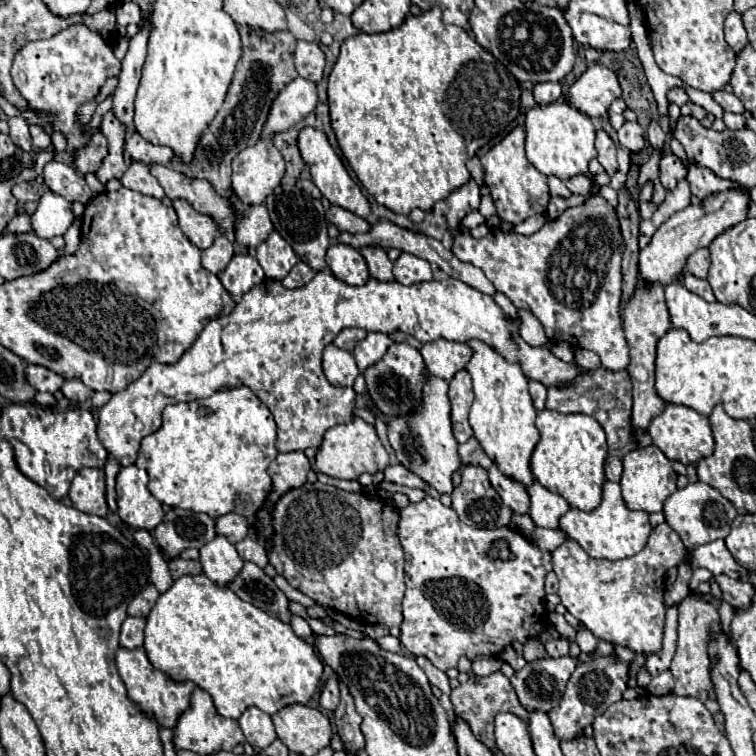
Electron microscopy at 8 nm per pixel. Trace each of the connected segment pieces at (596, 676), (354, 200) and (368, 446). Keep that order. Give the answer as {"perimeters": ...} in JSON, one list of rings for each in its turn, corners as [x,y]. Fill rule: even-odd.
{"perimeters":[[[[614,654],[590,660],[586,664],[578,664],[572,672],[562,702],[548,712],[548,718],[554,726],[554,734],[558,740],[572,740],[584,734],[582,730],[592,724],[592,720],[614,702],[622,700],[622,692],[626,690],[628,682],[628,662],[620,662],[614,658]]],[[[302,128],[298,134],[298,148],[300,148],[300,156],[304,160],[304,164],[310,168],[312,174],[312,182],[320,188],[322,196],[330,202],[330,204],[338,204],[350,212],[354,212],[360,218],[368,218],[370,214],[370,204],[366,200],[366,196],[362,194],[360,186],[350,178],[350,174],[346,172],[342,160],[336,156],[336,152],[332,150],[332,146],[328,144],[328,138],[322,130],[316,128]]],[[[354,418],[348,424],[340,424],[334,428],[328,428],[322,444],[316,452],[316,468],[318,472],[324,472],[332,478],[344,478],[344,480],[358,480],[360,474],[376,474],[378,470],[384,470],[388,466],[388,452],[384,450],[380,438],[376,436],[374,426],[366,424],[362,418]]]]}

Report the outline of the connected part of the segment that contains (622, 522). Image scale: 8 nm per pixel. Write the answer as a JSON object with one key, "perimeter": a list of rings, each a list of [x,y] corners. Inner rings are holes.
{"perimeter":[[[606,482],[600,506],[592,512],[580,512],[576,508],[568,510],[560,520],[560,530],[564,530],[568,538],[576,540],[592,558],[622,560],[638,554],[646,546],[652,526],[648,512],[630,510],[620,494],[620,486],[616,482]]]}

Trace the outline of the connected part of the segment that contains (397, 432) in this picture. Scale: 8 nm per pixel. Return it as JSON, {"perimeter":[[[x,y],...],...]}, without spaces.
{"perimeter":[[[428,376],[424,384],[424,402],[420,410],[402,418],[390,418],[388,438],[392,448],[396,450],[396,458],[400,464],[416,472],[440,494],[452,494],[454,486],[450,476],[460,468],[460,456],[458,456],[458,442],[452,434],[452,424],[450,424],[448,384],[442,378]]]}

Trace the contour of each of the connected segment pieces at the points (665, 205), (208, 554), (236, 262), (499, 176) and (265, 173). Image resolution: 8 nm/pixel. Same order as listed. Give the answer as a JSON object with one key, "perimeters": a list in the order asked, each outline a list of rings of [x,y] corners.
{"perimeters":[[[[686,179],[678,182],[676,188],[667,192],[665,201],[657,208],[650,219],[640,222],[640,232],[646,236],[652,236],[654,232],[677,211],[691,204],[690,186]]],[[[216,536],[200,548],[200,562],[204,574],[218,586],[228,586],[228,582],[232,582],[244,566],[244,560],[238,556],[234,544],[230,544],[224,536]]],[[[236,254],[224,272],[218,274],[220,282],[232,296],[246,294],[252,286],[264,280],[264,270],[250,254]]],[[[516,126],[500,144],[490,148],[482,158],[484,166],[484,184],[490,188],[490,194],[496,202],[498,216],[512,224],[520,224],[526,218],[546,212],[550,192],[546,184],[546,176],[540,174],[524,154],[524,128]]],[[[270,140],[244,148],[232,160],[232,188],[244,204],[262,204],[284,176],[284,158]]]]}

